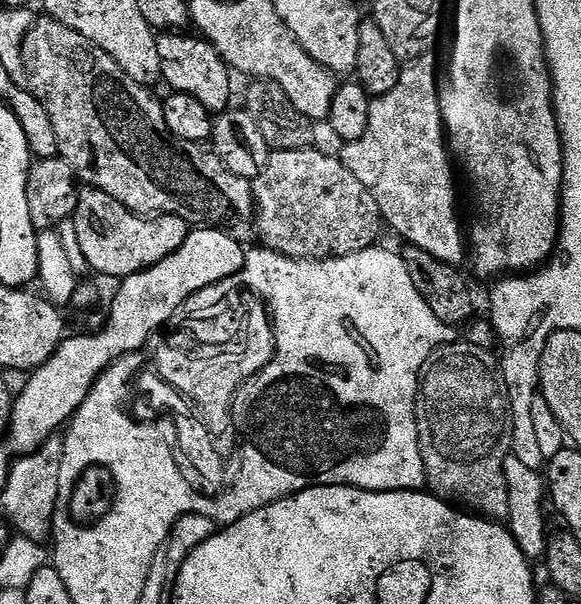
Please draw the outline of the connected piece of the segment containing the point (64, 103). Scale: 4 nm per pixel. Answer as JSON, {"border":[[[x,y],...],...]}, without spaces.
{"border":[[[49,16],[36,21],[28,31],[22,56],[29,75],[28,89],[44,104],[50,117],[48,126],[54,129],[57,153],[87,187],[103,190],[143,216],[180,216],[194,228],[222,228],[234,218],[235,235],[255,233],[256,207],[251,183],[233,174],[209,145],[177,138],[164,120],[163,103],[124,73],[112,56],[93,46],[80,32]]]}

